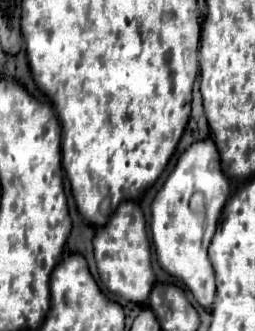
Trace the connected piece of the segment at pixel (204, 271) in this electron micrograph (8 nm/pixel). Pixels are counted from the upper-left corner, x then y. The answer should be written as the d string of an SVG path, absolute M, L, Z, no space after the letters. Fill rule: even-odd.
M211 139L193 143L177 161L165 185L159 189L151 207L151 237L155 255L163 271L179 279L203 309L211 309L215 297L215 273L207 255L207 247L217 229L221 209L229 199L229 179L217 163L217 147ZM193 195L203 195L203 209L193 211Z

